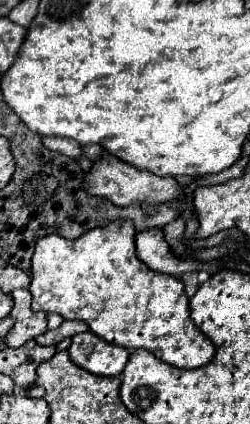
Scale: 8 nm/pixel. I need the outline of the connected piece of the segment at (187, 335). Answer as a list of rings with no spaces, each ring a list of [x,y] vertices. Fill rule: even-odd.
[[[122,219],[110,223],[108,227],[100,229],[96,227],[92,231],[86,231],[80,239],[68,241],[56,233],[40,237],[36,241],[30,267],[32,281],[28,289],[32,293],[32,311],[46,309],[44,313],[58,313],[64,319],[78,319],[88,323],[92,331],[74,335],[68,353],[76,365],[94,375],[102,377],[120,375],[130,357],[128,349],[148,349],[156,353],[160,361],[180,369],[198,369],[210,363],[214,357],[214,343],[190,319],[188,295],[184,291],[182,281],[174,275],[152,271],[144,261],[140,261],[134,247],[134,235],[136,235],[134,225]]]

